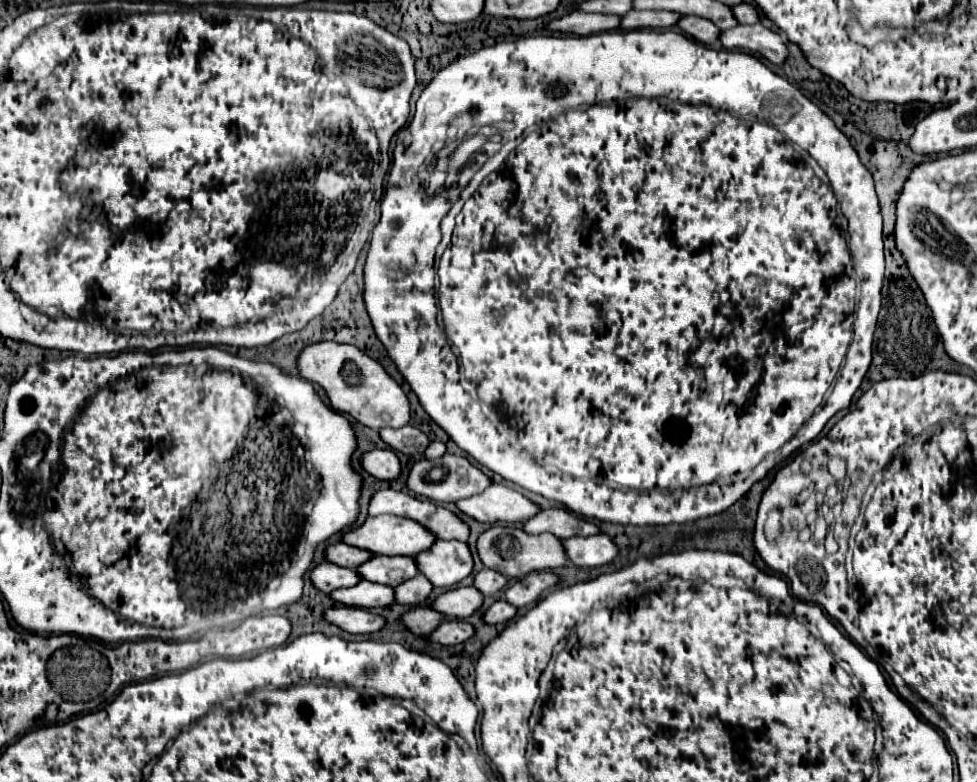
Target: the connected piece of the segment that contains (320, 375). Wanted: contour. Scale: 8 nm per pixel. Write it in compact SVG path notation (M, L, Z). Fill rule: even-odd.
M333 341L307 345L297 357L297 369L303 379L317 383L327 393L333 409L349 413L371 429L403 427L409 423L409 401L403 389L377 361L367 357L355 345L341 345Z

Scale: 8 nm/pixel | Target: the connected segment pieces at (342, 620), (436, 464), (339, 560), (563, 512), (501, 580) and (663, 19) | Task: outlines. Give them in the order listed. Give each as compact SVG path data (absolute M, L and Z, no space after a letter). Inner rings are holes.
M333 607L323 613L323 619L353 635L369 635L383 627L383 617L357 607Z
M445 453L443 457L439 459L419 459L413 463L411 471L409 471L409 477L407 477L407 487L417 493L417 495L423 495L431 501L449 501L449 503L455 503L457 499L467 499L467 497L473 497L477 493L483 493L487 487L491 485L491 479L479 471L477 467L473 467L465 457L457 457L457 455L451 455L451 453Z
M335 543L325 549L325 561L331 561L331 563L335 563L339 567L347 567L347 569L357 569L357 565L361 565L369 559L371 559L371 553L367 553L363 549L355 549L345 543Z
M543 509L537 515L533 515L525 525L523 531L527 531L529 535L541 535L541 533L551 533L557 539L567 539L567 537L575 537L575 535L595 535L599 533L599 527L575 517L573 513L569 513L567 509ZM567 529L575 529L575 531L567 531Z
M483 569L483 571L479 571L479 573L475 575L473 587L475 587L479 593L483 593L485 597L489 597L489 595L499 593L507 583L509 583L509 579L505 579L501 573L491 571L491 569Z
M629 11L627 15L621 17L621 27L619 29L671 29L677 25L681 15L671 13L671 11Z

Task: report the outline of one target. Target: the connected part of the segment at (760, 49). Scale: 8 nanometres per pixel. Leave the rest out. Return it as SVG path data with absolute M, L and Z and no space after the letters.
M761 23L755 25L737 25L719 33L719 43L725 49L739 49L763 55L767 61L781 65L787 57L787 47L777 33L769 31Z

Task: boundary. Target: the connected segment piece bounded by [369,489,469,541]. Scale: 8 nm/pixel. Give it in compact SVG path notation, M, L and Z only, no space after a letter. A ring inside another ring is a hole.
M379 489L369 501L369 515L383 513L413 519L427 531L431 531L437 539L467 541L469 537L469 527L451 511L437 507L427 499L417 499L393 489Z

